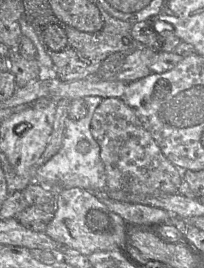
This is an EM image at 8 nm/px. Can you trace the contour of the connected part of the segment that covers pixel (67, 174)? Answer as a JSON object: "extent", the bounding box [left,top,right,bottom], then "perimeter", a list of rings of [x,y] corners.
{"extent":[34,96,107,195],"perimeter":[[[86,96],[83,99],[88,110],[87,115],[76,121],[69,119],[67,116],[62,146],[53,157],[37,168],[34,182],[56,191],[67,188],[81,188],[104,195],[107,188],[105,167],[100,157],[100,147],[90,131],[92,116],[103,98]]]}

